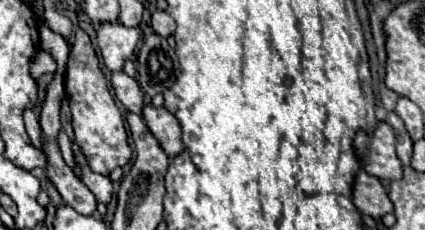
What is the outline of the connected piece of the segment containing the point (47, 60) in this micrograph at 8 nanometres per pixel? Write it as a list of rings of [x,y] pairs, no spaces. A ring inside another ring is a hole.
[[[38,51],[36,57],[32,59],[30,75],[32,75],[34,79],[38,79],[40,75],[44,75],[44,73],[54,73],[54,71],[56,71],[56,63],[54,63],[54,59],[52,59],[46,51]]]

